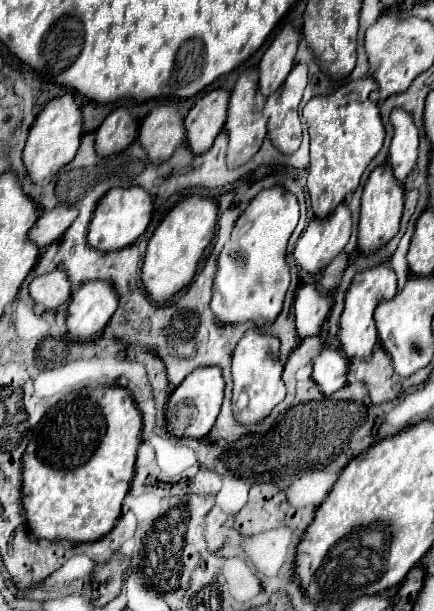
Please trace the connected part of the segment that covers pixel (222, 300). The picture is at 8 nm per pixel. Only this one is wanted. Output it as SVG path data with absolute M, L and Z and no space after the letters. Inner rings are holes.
M274 185L262 189L238 217L230 241L218 257L218 273L214 279L212 311L222 323L244 323L252 319L258 327L270 325L284 303L290 285L290 271L286 265L286 245L298 223L296 195Z

